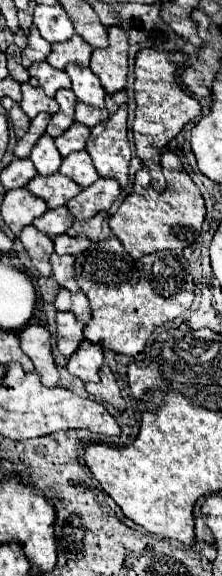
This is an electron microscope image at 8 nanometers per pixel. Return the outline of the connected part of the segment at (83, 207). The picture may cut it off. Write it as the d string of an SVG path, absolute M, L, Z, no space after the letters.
M101 177L93 185L85 187L79 195L75 195L67 203L67 209L79 221L91 219L99 211L107 211L111 207L111 203L119 197L119 193L121 193L121 187L115 179L103 179Z

